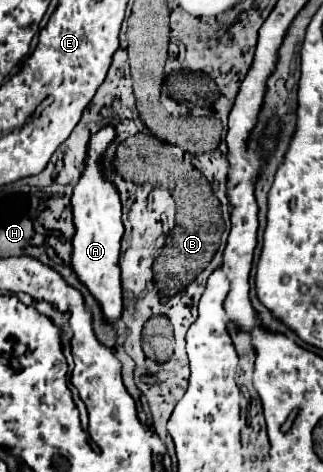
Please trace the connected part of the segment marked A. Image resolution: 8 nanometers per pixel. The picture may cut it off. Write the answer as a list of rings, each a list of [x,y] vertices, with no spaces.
[[[112,126],[102,128],[90,140],[88,160],[80,182],[74,186],[74,194],[70,198],[72,204],[72,220],[74,220],[74,236],[72,236],[72,270],[76,272],[78,280],[90,290],[96,298],[106,324],[116,326],[122,316],[122,284],[120,284],[120,266],[118,266],[118,252],[120,252],[120,238],[124,234],[124,226],[120,220],[120,198],[118,190],[112,182],[102,176],[102,154],[106,146],[114,140],[116,130]]]

